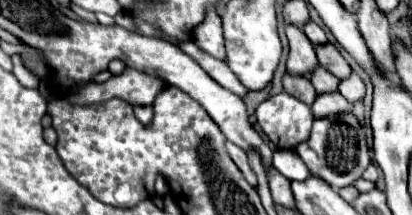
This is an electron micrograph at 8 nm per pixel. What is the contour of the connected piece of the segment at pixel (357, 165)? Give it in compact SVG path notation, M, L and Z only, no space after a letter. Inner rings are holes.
M340 115L336 119L316 119L310 139L300 143L300 147L296 147L296 153L306 163L310 173L324 179L332 189L352 185L356 179L362 177L364 169L370 165L366 135L354 115Z

